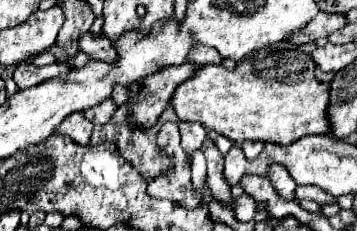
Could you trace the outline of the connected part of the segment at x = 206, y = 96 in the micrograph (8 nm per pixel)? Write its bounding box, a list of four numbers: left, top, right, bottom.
[172,48,332,144]

